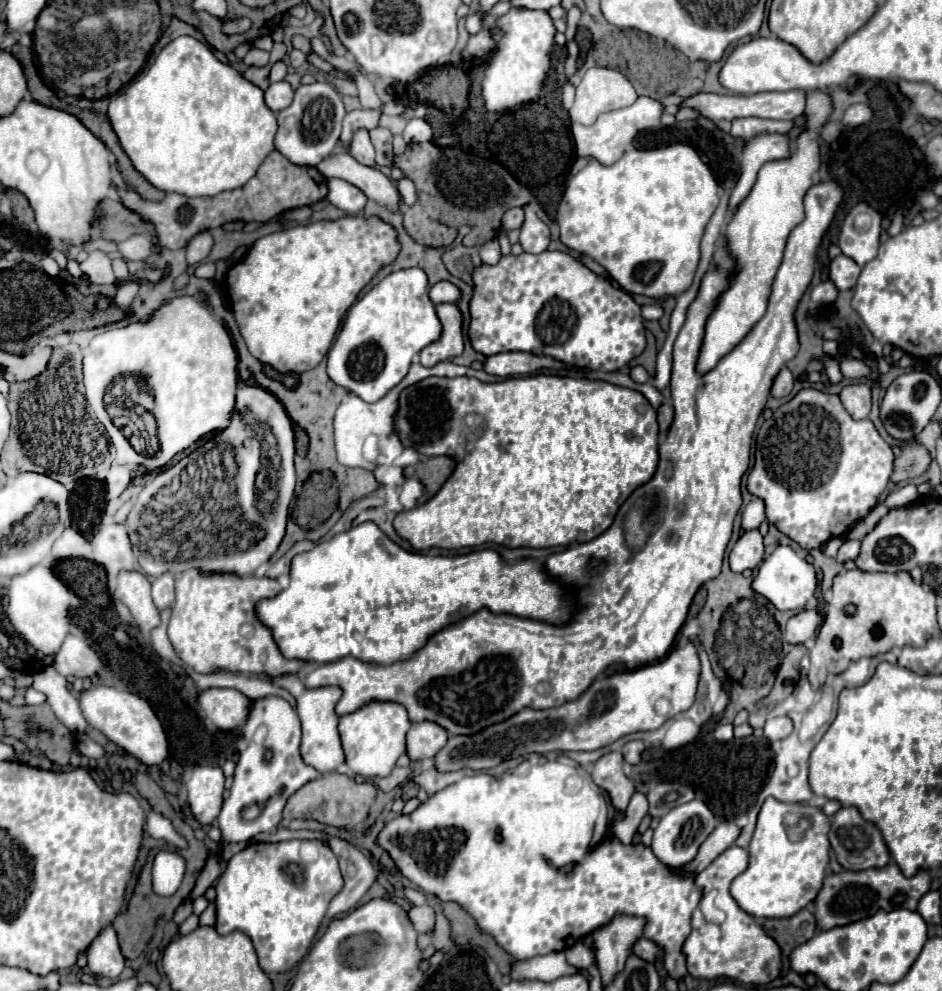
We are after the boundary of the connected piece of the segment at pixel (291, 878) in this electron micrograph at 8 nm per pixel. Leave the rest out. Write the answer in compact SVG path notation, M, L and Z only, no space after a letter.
M306 840L250 844L228 860L214 884L218 934L240 930L250 936L266 974L286 972L308 954L328 902L344 884L334 852L314 840L314 856L306 856L306 844Z

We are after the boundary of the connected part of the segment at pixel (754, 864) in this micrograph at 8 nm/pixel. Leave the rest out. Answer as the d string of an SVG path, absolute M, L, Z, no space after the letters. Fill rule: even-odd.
M766 798L760 808L756 830L748 848L750 864L748 868L732 882L730 892L740 908L756 918L788 918L798 910L816 900L826 878L826 868L830 862L830 820L822 808L810 804L786 804L776 798ZM788 810L794 810L796 816L804 814L812 820L812 828L806 832L802 842L790 842L786 838Z

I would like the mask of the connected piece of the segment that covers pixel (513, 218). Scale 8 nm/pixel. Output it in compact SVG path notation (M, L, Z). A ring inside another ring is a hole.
M510 208L504 212L502 216L502 228L504 230L512 230L512 228L520 228L524 222L524 212L522 208Z

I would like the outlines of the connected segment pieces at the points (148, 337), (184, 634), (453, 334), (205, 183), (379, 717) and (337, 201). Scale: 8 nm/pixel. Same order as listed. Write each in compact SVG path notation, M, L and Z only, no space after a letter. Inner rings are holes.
M176 296L176 298L160 304L152 312L150 320L132 322L132 324L116 328L116 330L106 330L98 336L98 340L90 342L86 356L84 356L84 386L86 386L84 396L86 396L88 406L96 412L98 420L106 426L108 436L116 448L118 462L126 464L126 466L140 464L146 470L154 470L154 468L162 468L166 462L170 462L172 456L186 450L190 444L194 444L204 434L216 432L216 430L222 430L228 426L230 414L234 408L234 392L236 392L236 384L238 384L236 366L238 366L238 354L232 344L232 338L230 338L228 330L220 322L216 322L216 318L210 314L208 306L202 304L194 296ZM128 372L144 376L148 380L148 384L152 386L152 396L156 402L154 418L158 422L158 440L160 440L160 450L152 458L142 452L136 452L132 448L132 444L124 436L122 428L114 426L112 418L108 416L108 412L102 404L106 386L118 374L128 374Z
M198 570L182 572L176 578L176 604L168 624L168 636L178 658L200 674L226 670L252 676L266 674L270 680L298 674L308 662L284 658L270 628L256 616L256 602L264 596L276 596L278 592L280 584L272 578L236 578L228 574L208 578Z
M438 304L436 314L442 322L442 334L436 342L428 344L420 354L418 360L422 366L434 366L440 360L454 358L462 354L464 350L464 338L462 338L462 314L456 304Z
M180 36L176 40L172 40L154 60L152 64L148 64L130 84L126 84L120 92L116 92L114 96L110 96L110 106L108 106L108 120L120 140L120 146L124 148L126 156L132 160L134 168L158 190L164 192L178 192L184 196L216 196L224 190L234 190L244 186L258 170L258 166L262 164L262 160L274 150L274 136L278 132L278 124L276 124L276 114L270 112L270 108L266 108L264 102L264 92L254 86L252 82L244 80L240 72L236 72L230 64L222 64L206 44L202 44L196 38L190 36Z
M374 700L358 708L356 712L342 716L338 730L346 752L348 768L364 778L376 778L376 776L388 776L396 760L406 752L406 734L410 730L410 720L402 704Z
M338 178L328 180L328 196L326 198L336 208L340 208L340 210L344 210L348 214L362 212L364 204L366 204L366 196L364 196L362 190L348 184L346 180L338 180Z

